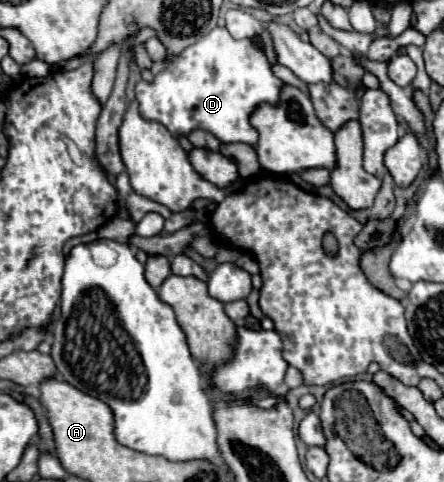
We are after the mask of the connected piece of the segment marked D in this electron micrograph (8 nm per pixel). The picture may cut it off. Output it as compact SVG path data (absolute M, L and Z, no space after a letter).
M214 28L196 44L188 46L178 58L166 64L164 72L156 74L152 82L140 80L136 84L136 100L140 102L140 114L148 120L156 120L164 124L170 134L188 134L194 128L202 128L212 132L220 142L246 142L250 146L256 144L256 130L250 126L248 116L260 102L278 102L282 82L272 74L270 62L254 46L252 40L234 40L226 28Z

